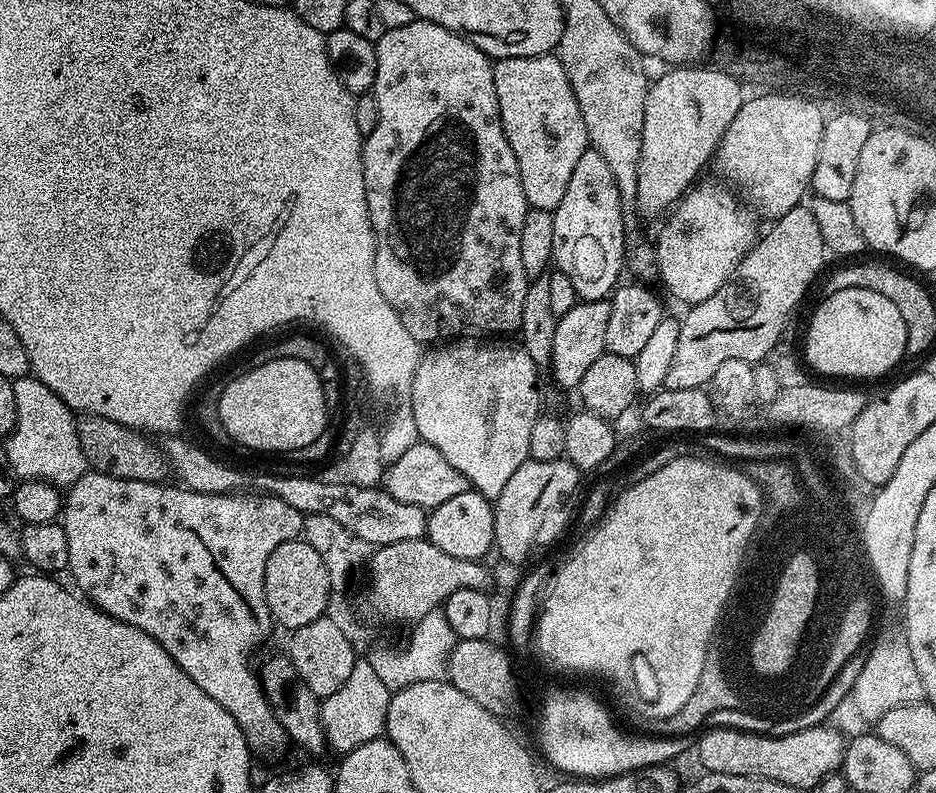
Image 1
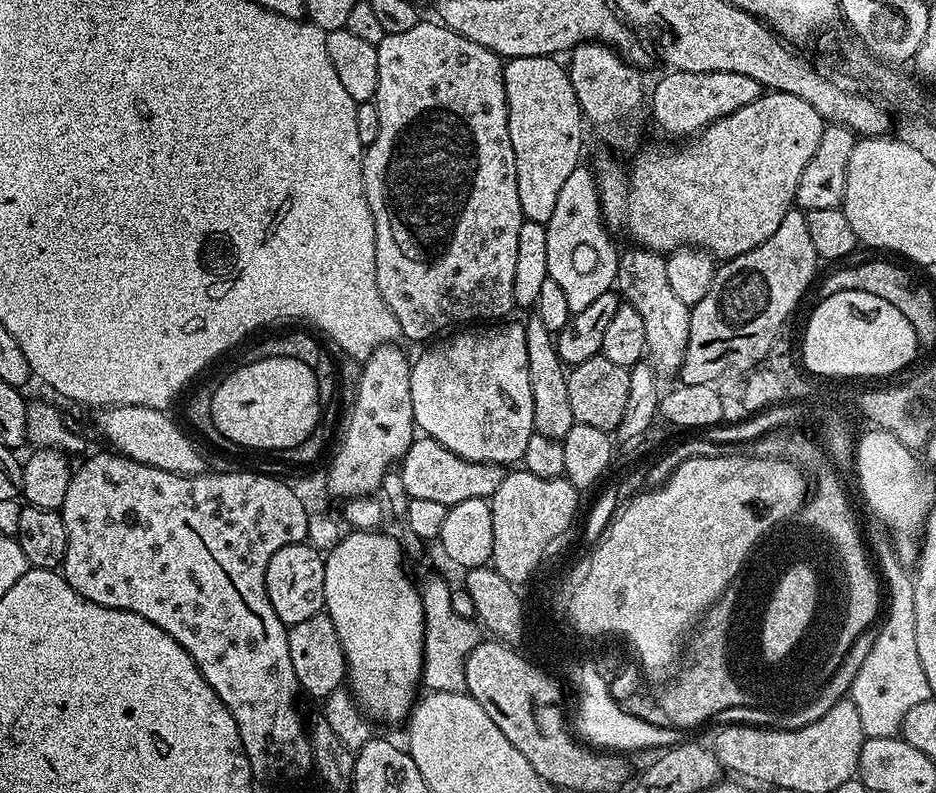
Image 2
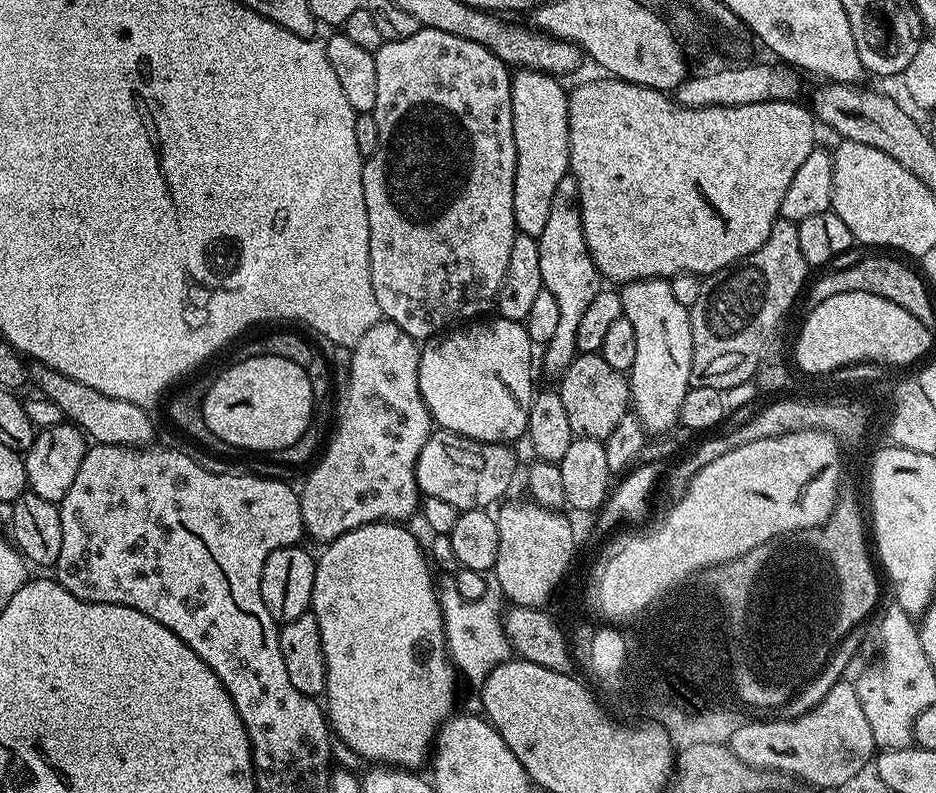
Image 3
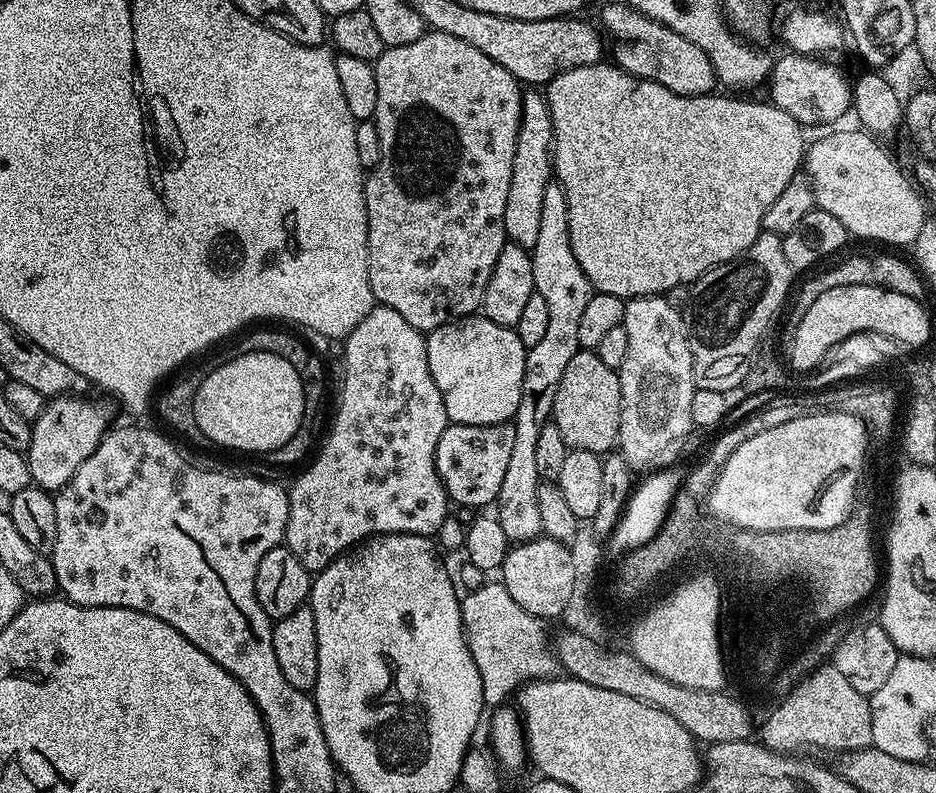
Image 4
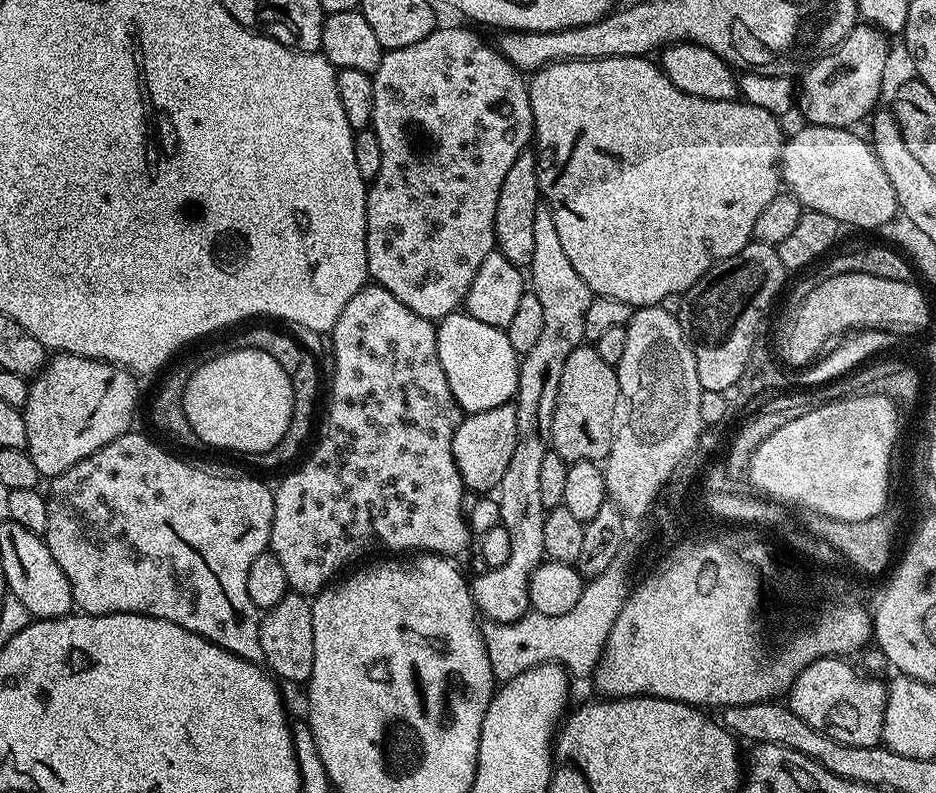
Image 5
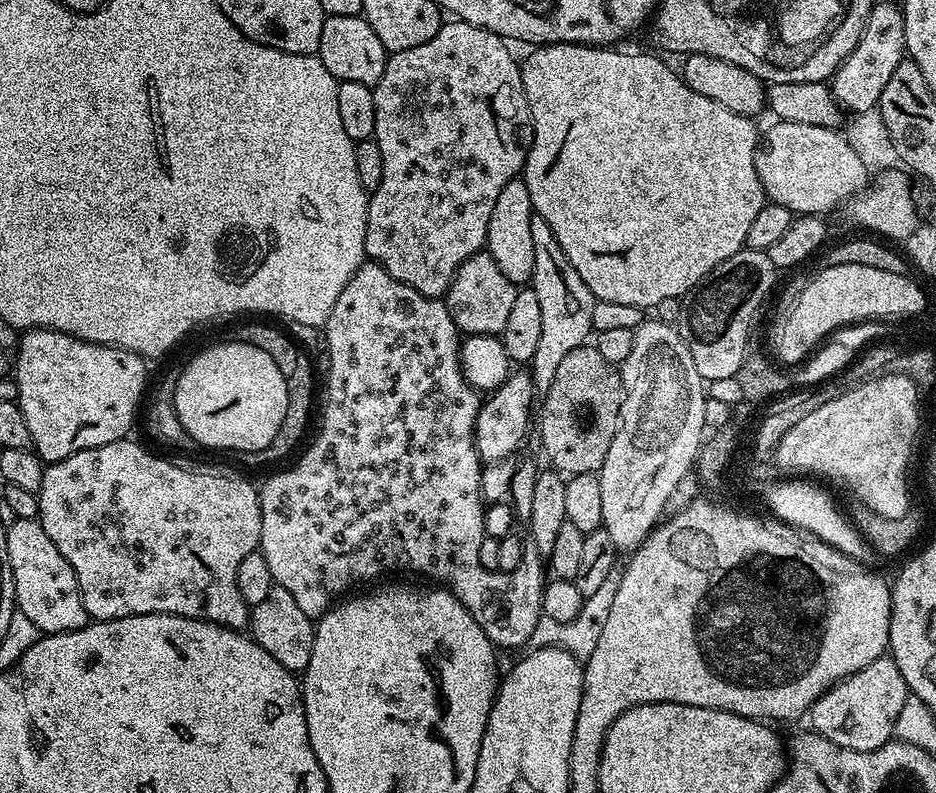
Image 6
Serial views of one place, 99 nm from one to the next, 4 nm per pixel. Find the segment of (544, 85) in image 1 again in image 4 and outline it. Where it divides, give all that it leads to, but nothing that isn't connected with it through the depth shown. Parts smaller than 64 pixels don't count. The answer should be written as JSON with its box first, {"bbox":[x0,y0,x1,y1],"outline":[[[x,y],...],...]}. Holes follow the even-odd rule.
{"bbox":[504,90,553,249],"outline":[[[528,90],[522,95],[522,114],[520,129],[514,150],[514,170],[510,170],[510,190],[506,193],[506,218],[504,219],[504,234],[511,243],[532,249],[538,242],[538,229],[542,218],[542,194],[546,194],[546,186],[553,183],[552,170],[552,119],[547,95],[540,90]]]}

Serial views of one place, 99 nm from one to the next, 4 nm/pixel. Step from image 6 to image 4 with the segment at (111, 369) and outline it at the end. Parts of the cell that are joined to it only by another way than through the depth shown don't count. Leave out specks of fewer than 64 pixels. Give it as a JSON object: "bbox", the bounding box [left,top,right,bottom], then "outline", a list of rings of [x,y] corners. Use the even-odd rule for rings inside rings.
{"bbox":[26,394,109,494],"outline":[[[76,394],[49,399],[42,414],[31,421],[32,437],[26,455],[35,487],[53,494],[59,492],[66,482],[70,482],[70,478],[74,478],[74,470],[78,470],[78,466],[82,466],[82,462],[94,454],[104,433],[109,431],[107,410],[92,400],[84,399],[88,398]]]}

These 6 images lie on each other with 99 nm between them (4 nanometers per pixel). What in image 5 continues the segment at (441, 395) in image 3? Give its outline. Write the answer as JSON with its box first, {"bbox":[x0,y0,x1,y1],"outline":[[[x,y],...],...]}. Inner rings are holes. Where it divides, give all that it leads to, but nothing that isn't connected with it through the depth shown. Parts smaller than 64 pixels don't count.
{"bbox":[436,310,522,413],"outline":[[[457,310],[436,324],[436,341],[442,370],[461,413],[494,410],[494,406],[507,404],[515,397],[522,358],[510,346],[505,329],[486,326],[486,322],[478,322],[478,318]]]}

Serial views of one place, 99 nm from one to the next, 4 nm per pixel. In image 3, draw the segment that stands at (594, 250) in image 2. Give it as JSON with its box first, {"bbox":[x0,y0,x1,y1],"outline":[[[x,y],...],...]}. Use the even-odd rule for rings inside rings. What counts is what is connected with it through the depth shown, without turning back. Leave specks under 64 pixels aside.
{"bbox":[538,174,602,374],"outline":[[[571,174],[564,176],[562,182],[558,182],[558,190],[554,190],[554,202],[550,202],[550,219],[538,239],[538,262],[542,269],[542,282],[544,288],[550,290],[550,294],[554,294],[558,302],[558,326],[554,330],[554,338],[550,338],[550,342],[543,349],[544,364],[550,371],[560,374],[578,354],[578,325],[582,322],[586,306],[590,306],[594,294],[598,294],[602,287],[600,271],[594,266],[594,258],[590,258],[590,250],[582,234],[578,182]]]}

